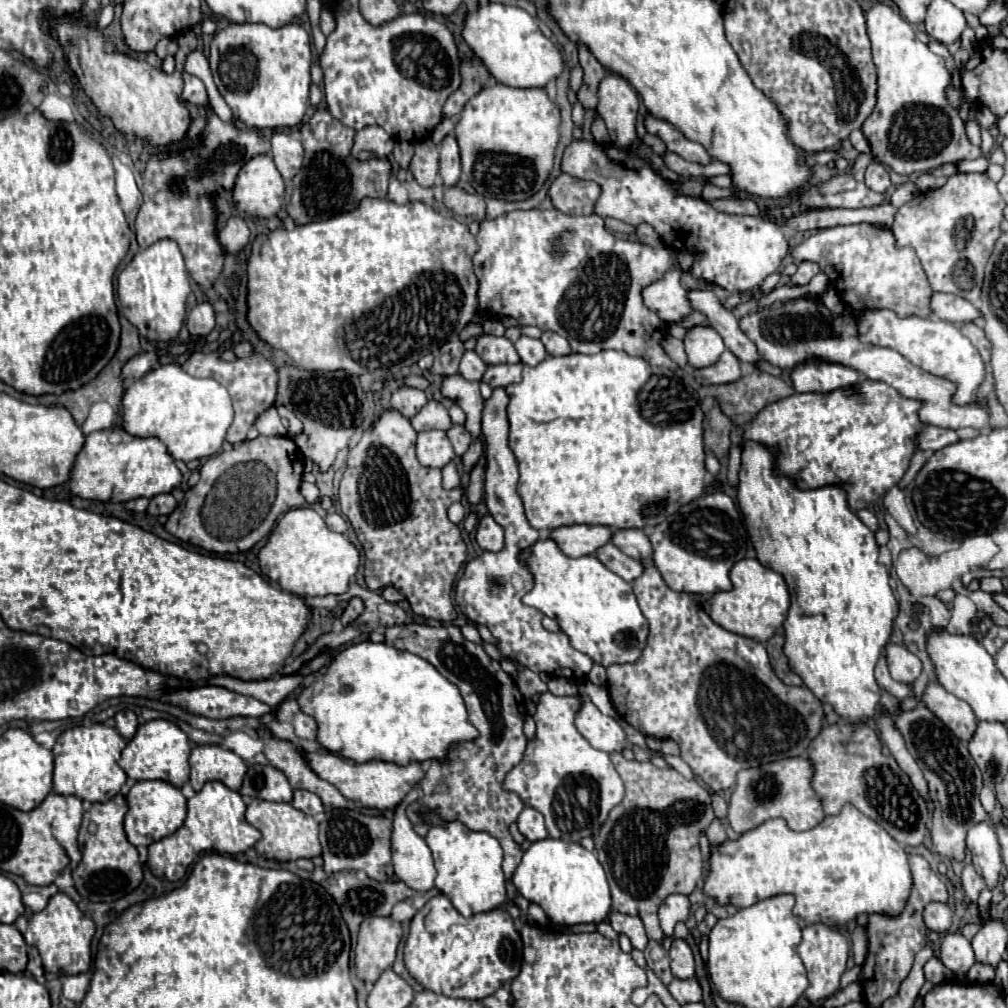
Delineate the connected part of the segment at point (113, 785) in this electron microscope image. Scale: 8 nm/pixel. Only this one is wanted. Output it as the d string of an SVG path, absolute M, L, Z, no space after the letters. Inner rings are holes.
M101 723L63 731L53 747L53 757L55 757L53 791L59 795L75 795L91 803L109 801L121 791L121 785L127 779L125 771L117 765L117 759L121 757L123 749L125 749L125 739L117 733L117 729Z

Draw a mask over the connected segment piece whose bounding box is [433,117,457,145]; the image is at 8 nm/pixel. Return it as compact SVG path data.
M445 117L437 127L435 127L435 131L433 131L433 143L441 143L443 141L443 137L445 135L449 135L453 129L455 129L455 121L457 119L449 119L449 117Z

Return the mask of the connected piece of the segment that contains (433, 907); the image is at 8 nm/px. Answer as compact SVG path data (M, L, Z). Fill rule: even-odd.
M445 895L431 897L411 919L409 937L405 941L405 967L411 977L425 989L459 999L485 999L503 983L517 977L523 957L523 943L513 929L511 917L503 909L479 913L469 919L451 905Z

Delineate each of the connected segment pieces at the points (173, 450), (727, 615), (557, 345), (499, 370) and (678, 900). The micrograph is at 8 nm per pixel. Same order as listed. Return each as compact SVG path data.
M161 365L153 371L149 371L149 375L145 375L145 379L133 383L125 395L123 395L123 429L131 435L137 437L157 437L165 443L167 453L173 459L179 461L193 461L193 459L205 459L211 455L217 455L221 451L221 445L225 441L227 429L233 421L233 407L231 407L231 399L229 393L225 391L223 385L219 385L215 379L199 379L199 377L191 377L189 373L185 373L179 365Z
M741 559L731 569L731 581L733 581L731 591L715 593L703 605L707 615L717 625L721 625L731 633L765 643L775 635L779 625L783 625L785 615L789 611L789 591L787 591L785 579L777 571L763 567L757 559Z
M545 331L543 337L541 337L541 343L545 345L549 355L569 355L571 353L569 341L565 337L553 333L553 331Z
M509 363L489 365L481 381L485 381L491 389L507 387L507 385L517 383L521 379L521 369L523 369L523 363L517 363L517 365L509 365Z
M669 895L661 909L659 909L659 919L661 919L661 929L667 937L673 937L673 929L677 923L685 923L689 919L689 909L691 901L685 895Z

